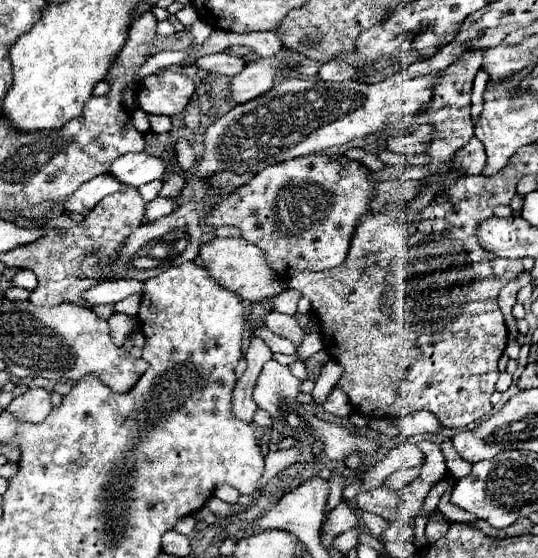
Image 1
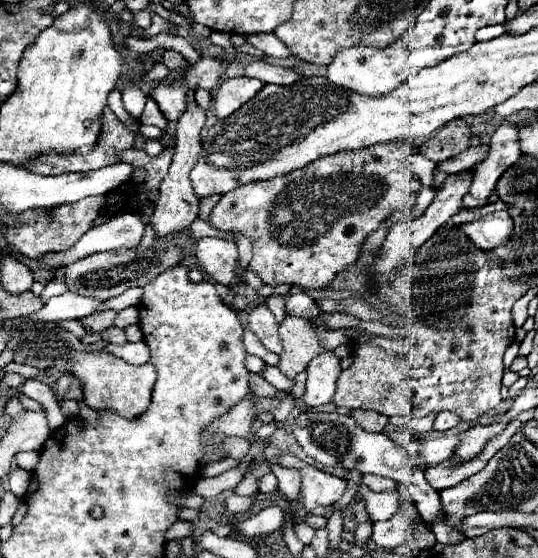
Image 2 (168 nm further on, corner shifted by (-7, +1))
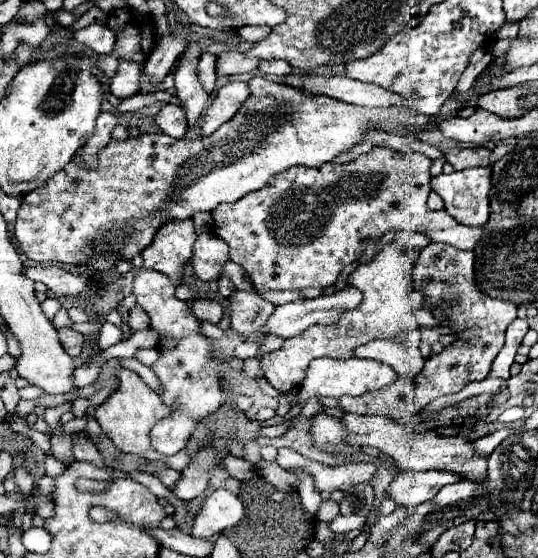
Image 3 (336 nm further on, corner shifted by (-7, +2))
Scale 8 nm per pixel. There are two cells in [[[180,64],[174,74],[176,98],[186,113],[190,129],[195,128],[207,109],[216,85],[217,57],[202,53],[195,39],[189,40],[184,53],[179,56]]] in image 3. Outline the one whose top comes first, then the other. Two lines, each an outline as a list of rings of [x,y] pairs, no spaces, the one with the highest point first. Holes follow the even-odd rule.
[[[195,39],[189,40],[184,53],[180,55],[180,64],[174,74],[176,98],[186,113],[190,129],[195,128],[203,117],[211,98],[203,88],[197,74],[197,66],[202,50]]]
[[[203,53],[199,58],[197,66],[198,78],[203,88],[205,88],[208,93],[213,92],[215,89],[217,81],[216,63],[217,57],[211,53]]]

